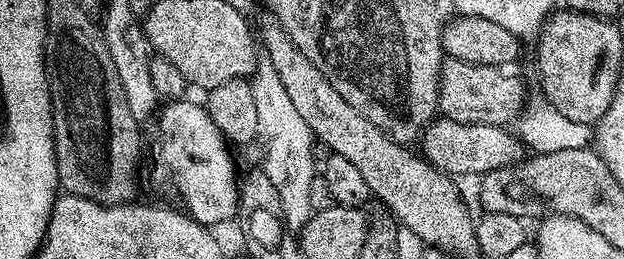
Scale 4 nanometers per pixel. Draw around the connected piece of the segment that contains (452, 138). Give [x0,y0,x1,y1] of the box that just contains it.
[421,116,525,176]

